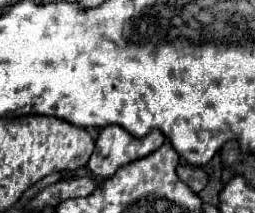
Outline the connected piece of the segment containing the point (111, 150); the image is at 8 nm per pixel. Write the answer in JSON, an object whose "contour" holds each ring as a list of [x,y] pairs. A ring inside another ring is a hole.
{"contour":[[[111,124],[99,132],[87,168],[97,178],[109,178],[121,166],[153,154],[163,144],[165,144],[165,136],[159,130],[153,130],[143,138],[133,138],[131,134],[123,132],[121,126]]]}

